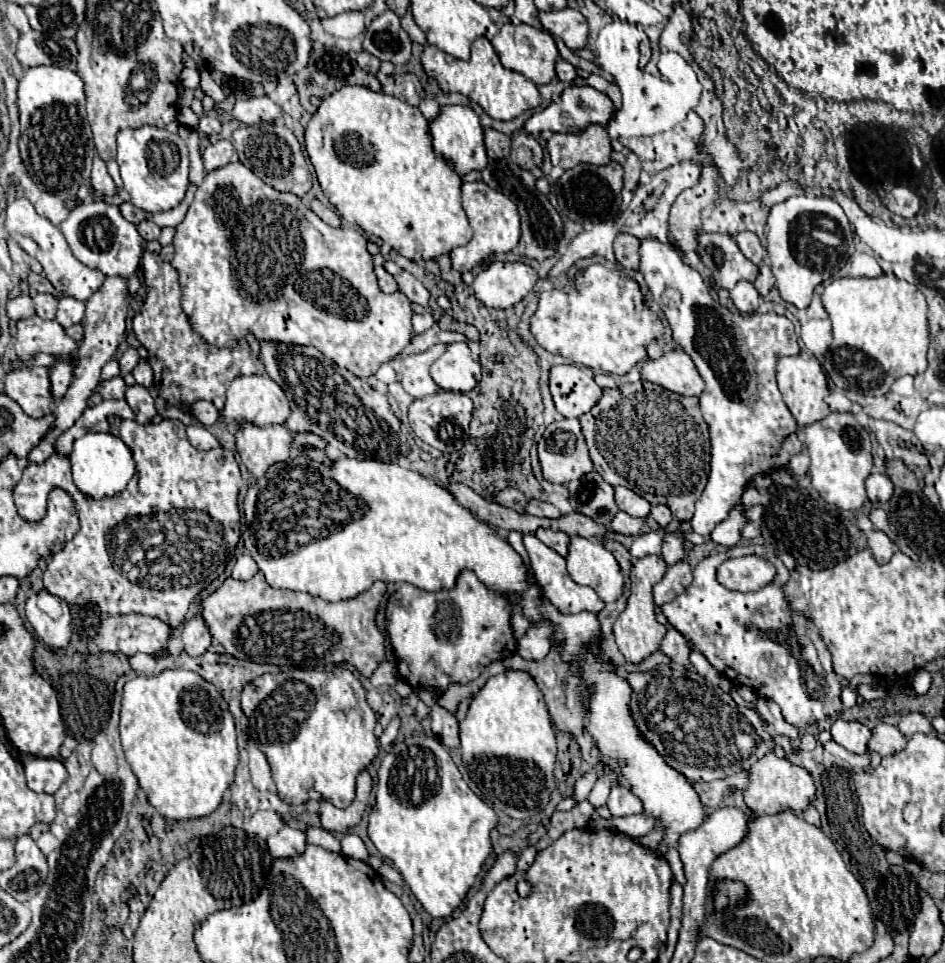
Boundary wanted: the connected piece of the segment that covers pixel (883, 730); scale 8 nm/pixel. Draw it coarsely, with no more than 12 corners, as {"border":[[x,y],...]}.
{"border":[[880,722],[868,750],[880,756],[904,750],[908,738],[896,726]]}

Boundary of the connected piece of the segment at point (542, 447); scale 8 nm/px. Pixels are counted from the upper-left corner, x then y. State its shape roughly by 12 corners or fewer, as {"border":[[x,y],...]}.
{"border":[[576,418],[538,442],[544,480],[568,484],[592,470]]}

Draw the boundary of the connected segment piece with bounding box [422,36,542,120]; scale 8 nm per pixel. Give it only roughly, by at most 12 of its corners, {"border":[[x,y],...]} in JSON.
{"border":[[490,40],[466,62],[426,46],[440,90],[512,120],[542,102],[536,84],[500,64]]}

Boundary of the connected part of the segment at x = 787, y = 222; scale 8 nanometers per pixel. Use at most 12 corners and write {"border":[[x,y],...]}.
{"border":[[836,200],[774,204],[766,240],[776,288],[808,308],[824,270],[854,252]]}

